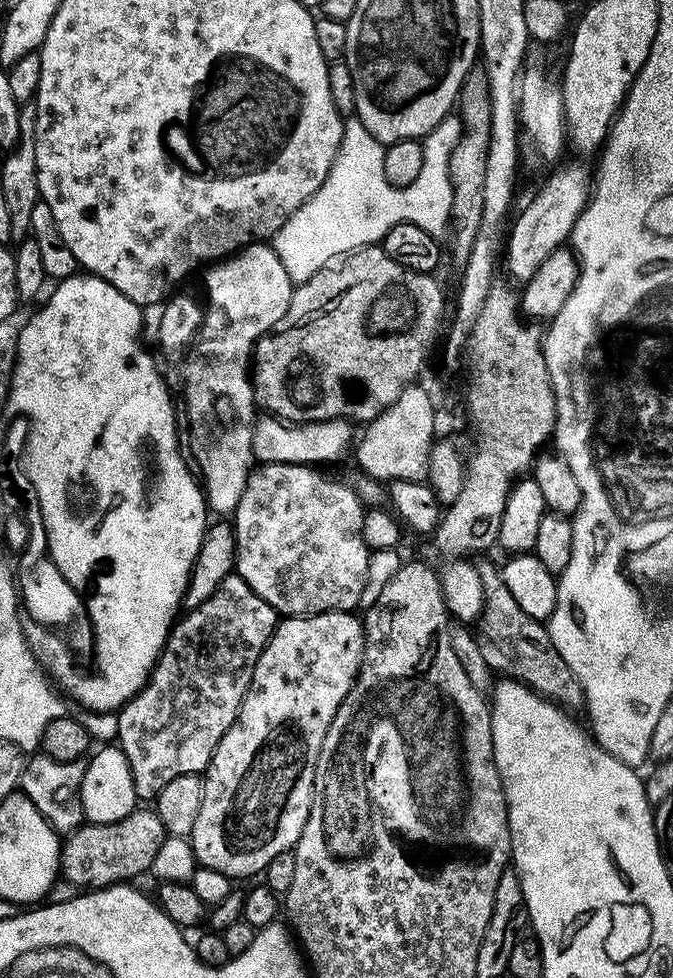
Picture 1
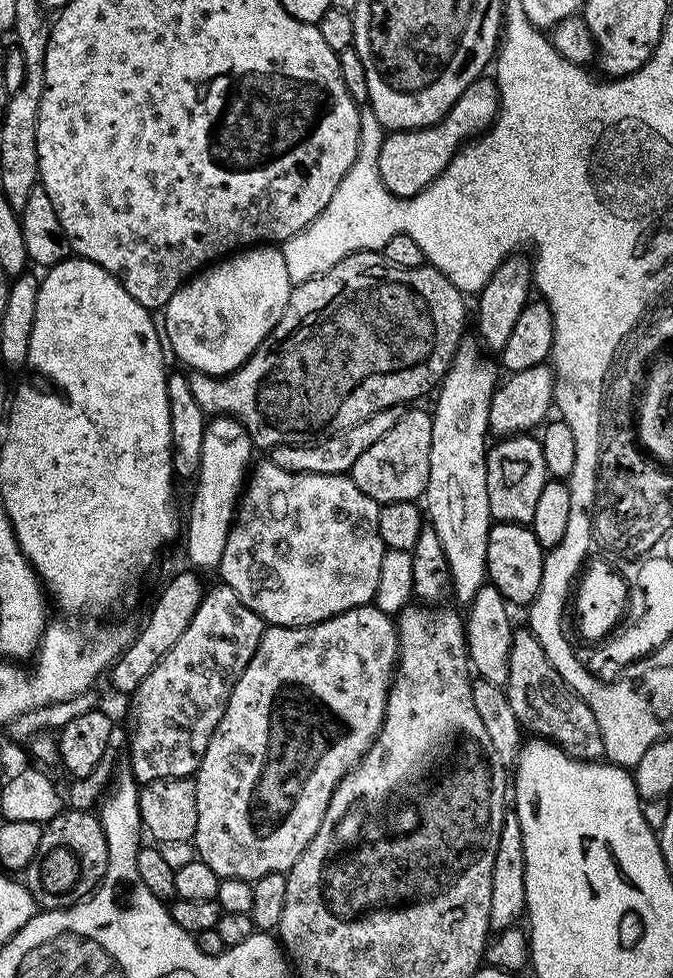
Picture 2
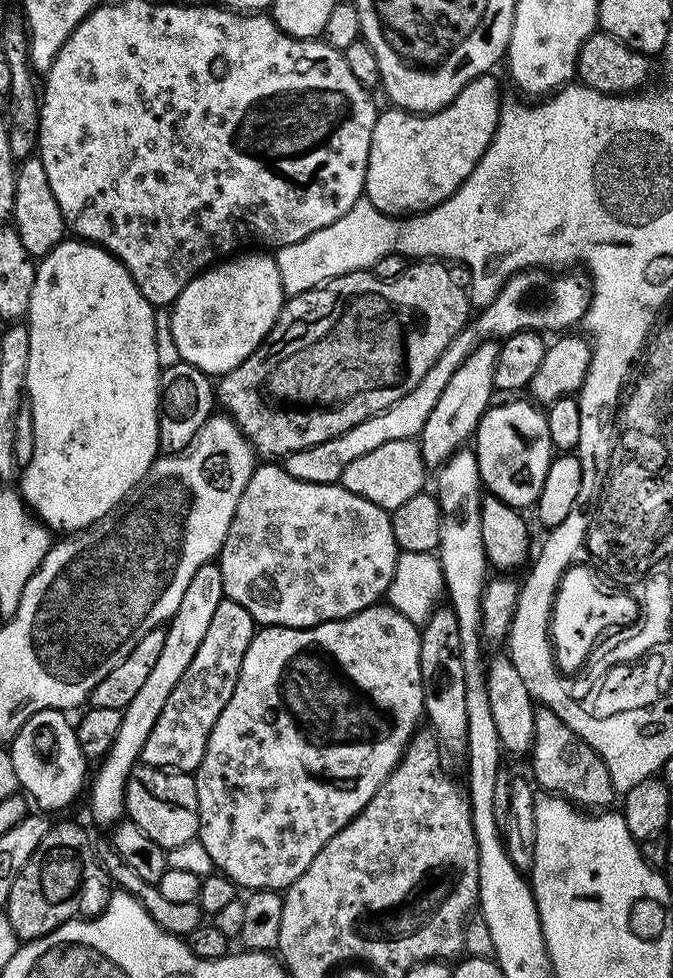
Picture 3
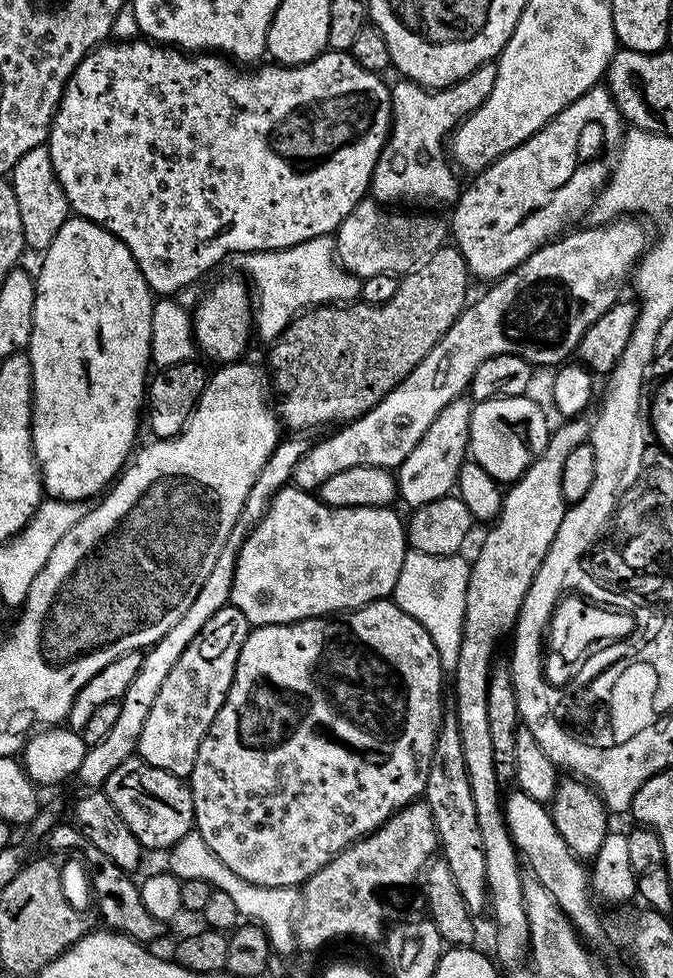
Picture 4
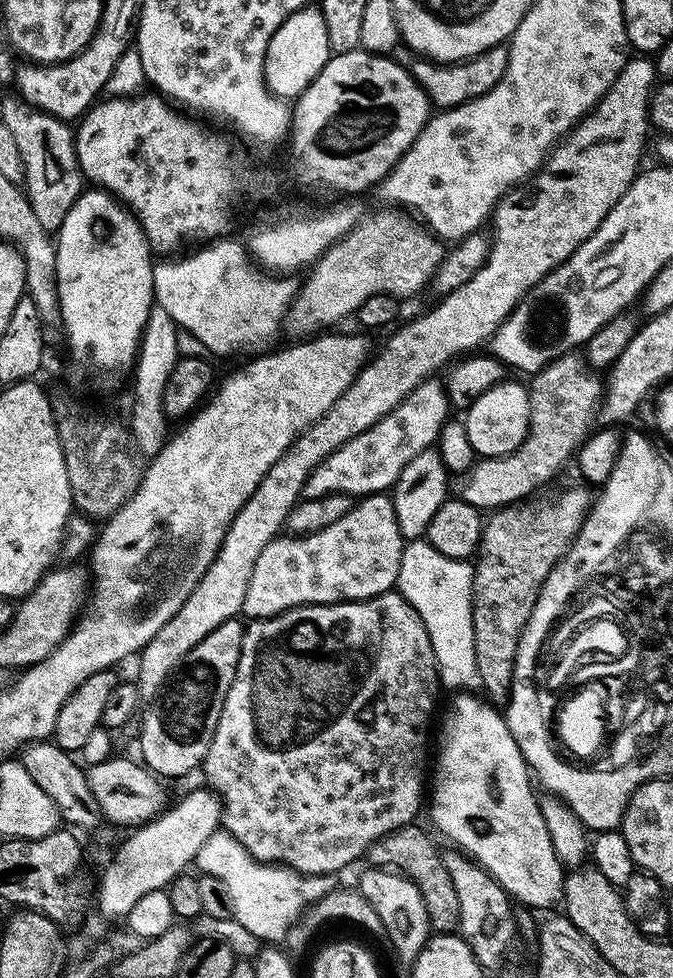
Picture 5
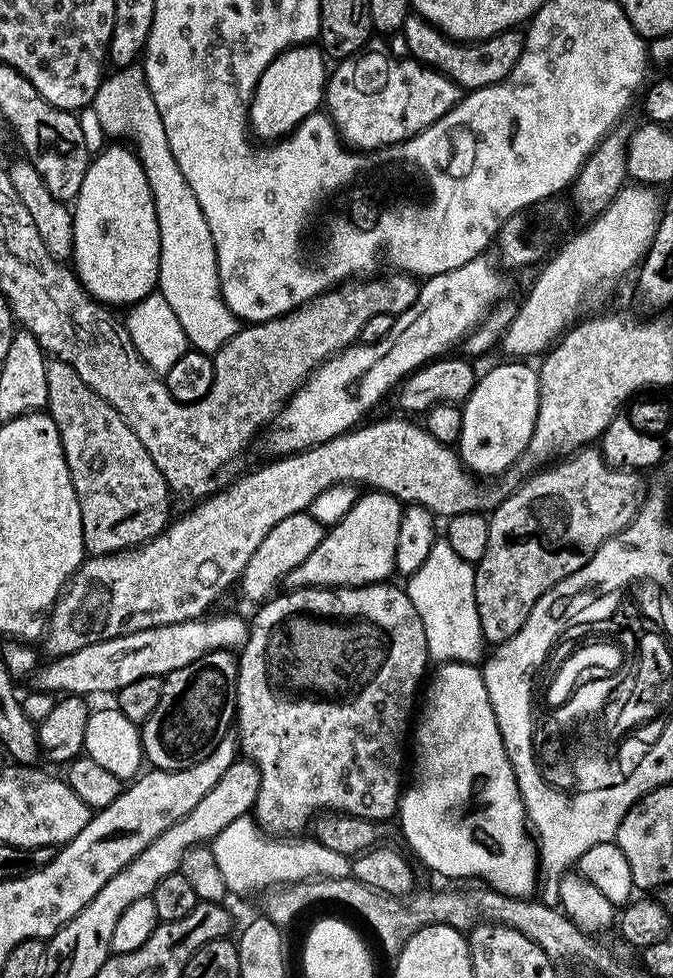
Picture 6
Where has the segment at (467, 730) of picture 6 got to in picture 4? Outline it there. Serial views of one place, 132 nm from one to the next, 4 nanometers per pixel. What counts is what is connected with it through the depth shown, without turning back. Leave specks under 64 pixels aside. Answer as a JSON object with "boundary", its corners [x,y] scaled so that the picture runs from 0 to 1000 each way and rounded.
{"boundary":[[[767,808],[762,811],[761,815],[753,815],[749,833],[755,837],[755,848],[767,863],[768,872],[782,880],[799,902],[805,902],[805,906],[811,906],[811,910],[817,910],[817,914],[829,918],[829,926],[835,926],[863,958],[889,956],[892,937],[874,917],[874,892],[868,889],[872,887],[844,868],[835,853],[829,853],[819,829],[799,819],[789,818],[780,810]]]}

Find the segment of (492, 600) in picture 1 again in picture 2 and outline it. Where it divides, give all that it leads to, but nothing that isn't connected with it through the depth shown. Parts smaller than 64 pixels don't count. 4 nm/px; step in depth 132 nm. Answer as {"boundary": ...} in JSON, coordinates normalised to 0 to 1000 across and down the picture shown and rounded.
{"boundary":[[[768,641],[761,647],[755,692],[746,700],[755,711],[758,726],[770,734],[774,745],[796,755],[807,755],[816,761],[828,761],[842,773],[854,777],[890,778],[897,773],[897,756],[886,732],[877,722],[817,681],[811,665],[783,641]]]}

